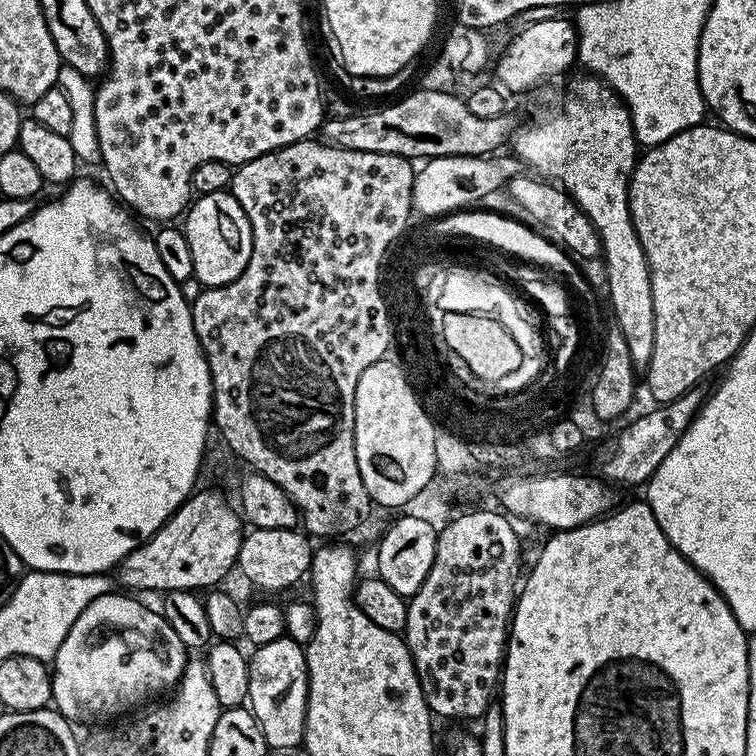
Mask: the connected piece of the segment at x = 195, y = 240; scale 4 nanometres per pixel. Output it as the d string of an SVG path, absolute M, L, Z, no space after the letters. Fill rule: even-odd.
M231 191L197 195L183 220L182 231L186 242L190 242L190 255L194 257L192 275L198 278L198 282L204 288L217 288L237 280L242 270L246 270L246 262L250 262L252 227L250 218L246 218L246 210L242 210Z

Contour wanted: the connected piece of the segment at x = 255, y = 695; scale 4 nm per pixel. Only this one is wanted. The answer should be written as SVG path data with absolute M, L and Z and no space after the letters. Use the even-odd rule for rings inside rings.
M287 634L278 637L274 642L266 642L251 653L248 661L248 698L250 711L260 723L262 734L266 738L269 749L297 748L304 742L304 723L308 709L308 657L305 649L298 642L294 642Z

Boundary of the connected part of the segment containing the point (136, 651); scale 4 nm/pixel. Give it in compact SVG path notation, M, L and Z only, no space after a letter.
M121 593L100 595L78 616L62 646L56 651L56 659L51 665L52 704L55 711L77 725L120 716L123 712L146 703L151 696L166 691L168 687L169 691L184 674L186 649L178 634L174 634L174 630L171 630L159 611L146 608L130 597L133 595Z

